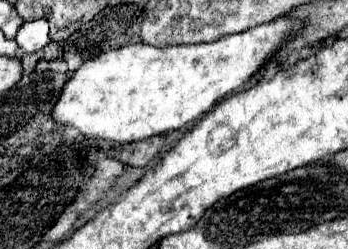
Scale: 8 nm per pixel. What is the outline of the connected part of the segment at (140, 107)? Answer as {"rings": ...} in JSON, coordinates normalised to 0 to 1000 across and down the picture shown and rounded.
{"rings":[[[802,72],[739,112],[716,112],[693,137],[641,145],[635,161],[601,177],[543,177],[543,185],[480,185],[440,193],[422,177],[365,177],[279,233],[250,241],[198,329],[181,345],[181,369],[152,426],[152,482],[181,506],[227,514],[233,538],[256,562],[313,562],[313,570],[399,570],[451,538],[474,538],[532,506],[537,490],[589,466],[629,402],[652,378],[675,369],[704,321],[727,305],[727,289],[802,193],[802,169],[830,137],[830,120],[853,120],[859,96],[825,72]]]}

